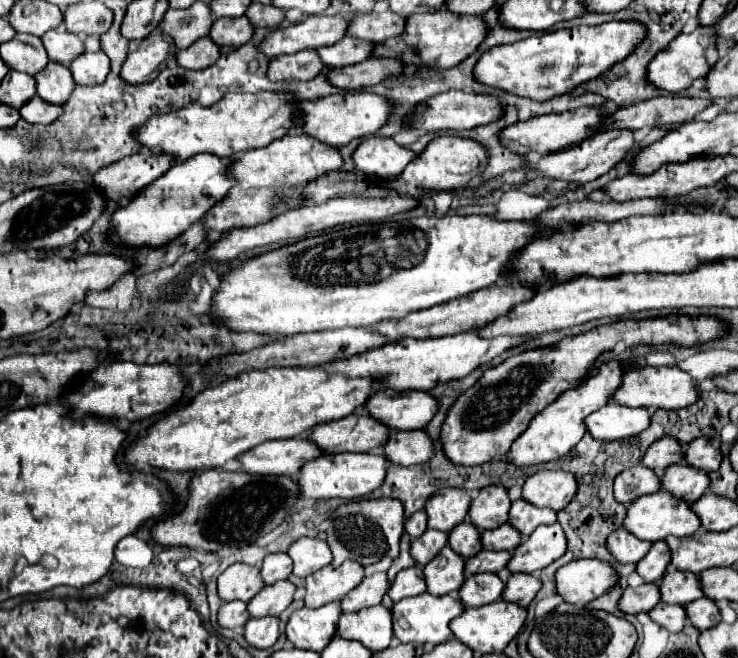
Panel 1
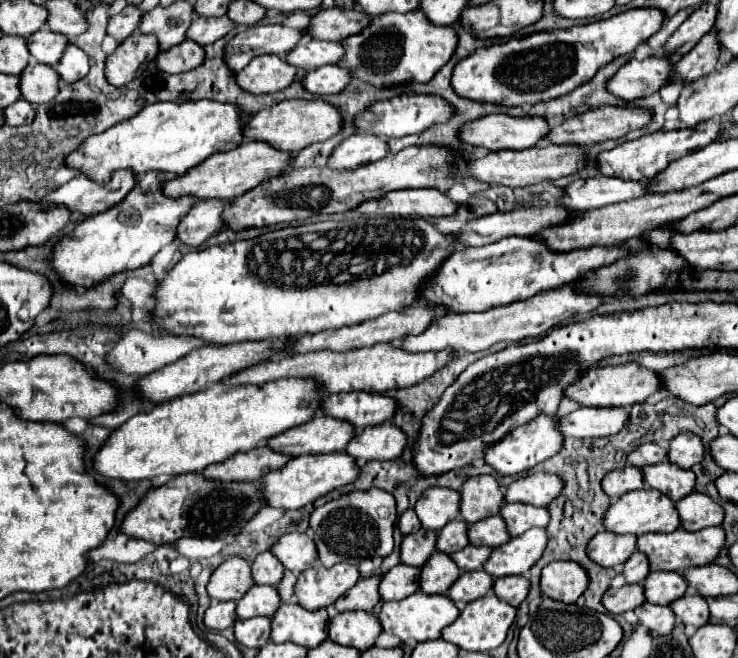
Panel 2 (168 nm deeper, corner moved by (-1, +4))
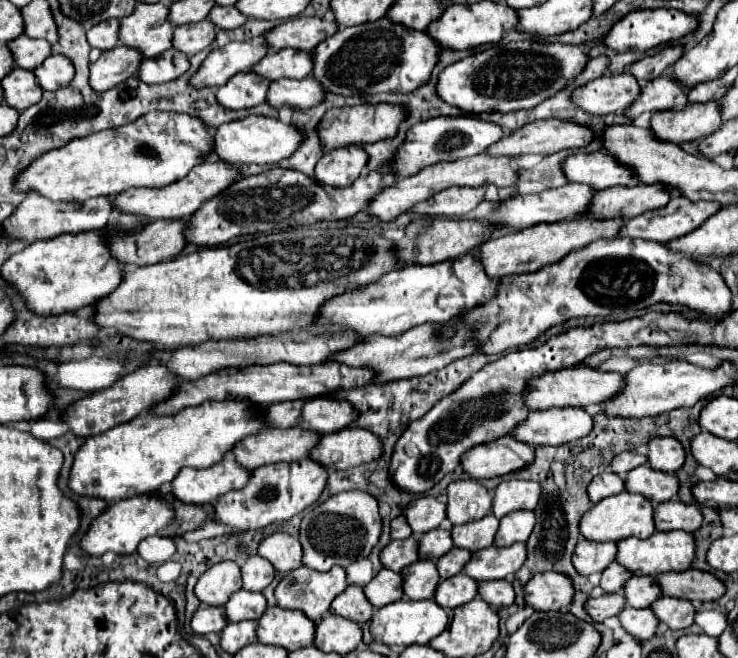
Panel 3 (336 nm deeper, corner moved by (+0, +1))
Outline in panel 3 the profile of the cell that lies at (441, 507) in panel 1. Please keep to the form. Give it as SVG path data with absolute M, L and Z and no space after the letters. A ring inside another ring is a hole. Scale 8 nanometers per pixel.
M432 495L416 497L406 507L406 519L408 519L408 525L412 527L414 535L420 537L420 535L428 533L430 529L436 529L446 519L446 505L440 503Z

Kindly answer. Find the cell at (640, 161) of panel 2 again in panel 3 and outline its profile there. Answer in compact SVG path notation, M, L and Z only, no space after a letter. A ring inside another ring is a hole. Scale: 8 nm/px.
M606 151L594 153L576 153L566 159L562 167L568 181L586 183L596 189L608 189L612 185L638 185L638 177L626 169L626 165L618 165L614 157Z

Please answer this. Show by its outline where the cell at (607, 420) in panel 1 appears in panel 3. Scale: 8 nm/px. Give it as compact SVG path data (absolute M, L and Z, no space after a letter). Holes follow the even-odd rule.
M580 407L532 411L512 435L530 445L564 445L586 437L594 427L592 415Z

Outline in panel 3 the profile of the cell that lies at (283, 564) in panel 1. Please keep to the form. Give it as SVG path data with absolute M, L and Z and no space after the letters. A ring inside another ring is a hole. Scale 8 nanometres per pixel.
M254 555L242 567L244 589L248 589L248 591L262 591L262 589L266 589L274 581L274 575L276 575L276 569L266 559Z

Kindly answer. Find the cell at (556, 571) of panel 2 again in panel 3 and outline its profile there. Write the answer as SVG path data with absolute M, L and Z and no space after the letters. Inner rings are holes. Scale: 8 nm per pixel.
M536 573L526 583L526 605L536 611L558 611L568 607L574 597L574 585L562 573Z

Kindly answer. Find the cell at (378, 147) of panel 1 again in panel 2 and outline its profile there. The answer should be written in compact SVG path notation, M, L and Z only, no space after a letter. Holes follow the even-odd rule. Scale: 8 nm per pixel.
M353 134L329 154L327 166L331 170L351 170L369 162L377 162L387 154L387 142L381 138L375 138L371 134Z

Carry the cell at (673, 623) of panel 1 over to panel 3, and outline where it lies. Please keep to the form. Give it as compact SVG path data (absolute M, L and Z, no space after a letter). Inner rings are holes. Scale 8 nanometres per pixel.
M626 607L620 615L618 615L622 627L632 633L634 637L638 637L640 641L646 641L646 639L652 639L658 631L658 617L654 617L654 611L652 609L630 609Z

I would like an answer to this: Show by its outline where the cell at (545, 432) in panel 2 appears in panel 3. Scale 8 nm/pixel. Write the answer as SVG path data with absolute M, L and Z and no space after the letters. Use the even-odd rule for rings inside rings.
M506 435L496 441L478 445L462 457L464 471L474 479L502 477L528 467L534 461L534 445L524 445Z

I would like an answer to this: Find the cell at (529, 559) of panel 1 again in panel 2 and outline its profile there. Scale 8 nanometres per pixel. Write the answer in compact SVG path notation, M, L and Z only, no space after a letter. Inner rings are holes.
M527 530L525 534L493 548L491 556L483 564L483 570L491 574L491 578L501 578L509 574L523 576L541 558L543 546L547 546L545 530Z

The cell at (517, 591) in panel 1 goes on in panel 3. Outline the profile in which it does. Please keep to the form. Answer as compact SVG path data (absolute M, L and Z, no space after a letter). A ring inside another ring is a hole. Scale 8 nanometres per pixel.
M502 579L502 581L482 581L478 593L486 603L494 605L496 609L510 607L516 599L512 583L506 581L506 579Z

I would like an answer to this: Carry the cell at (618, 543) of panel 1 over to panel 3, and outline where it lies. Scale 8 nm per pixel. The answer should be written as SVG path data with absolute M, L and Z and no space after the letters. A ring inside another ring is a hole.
M578 541L576 549L574 549L574 557L572 563L576 567L576 571L580 575L592 575L592 573L602 573L602 569L606 569L614 557L616 557L618 545L616 543L602 543L596 545L596 541Z

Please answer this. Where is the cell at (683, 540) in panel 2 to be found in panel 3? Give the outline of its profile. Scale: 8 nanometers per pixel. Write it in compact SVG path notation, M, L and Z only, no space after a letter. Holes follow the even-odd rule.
M656 531L652 537L648 539L636 539L636 537L628 537L626 541L618 541L618 555L616 561L620 565L624 565L626 569L630 569L634 575L660 575L666 571L686 571L692 567L696 557L696 543L694 543L694 535L686 533L686 531L670 531L670 533L662 533Z

